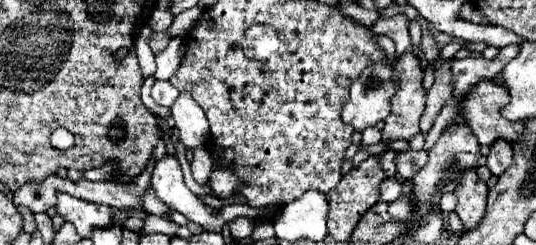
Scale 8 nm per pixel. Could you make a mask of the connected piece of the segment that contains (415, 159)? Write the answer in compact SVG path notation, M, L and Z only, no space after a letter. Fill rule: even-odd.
M406 150L406 152L398 152L396 158L396 170L402 178L410 180L410 176L414 174L414 170L422 168L422 164L426 162L426 152L420 150L420 152L414 152L414 150Z

